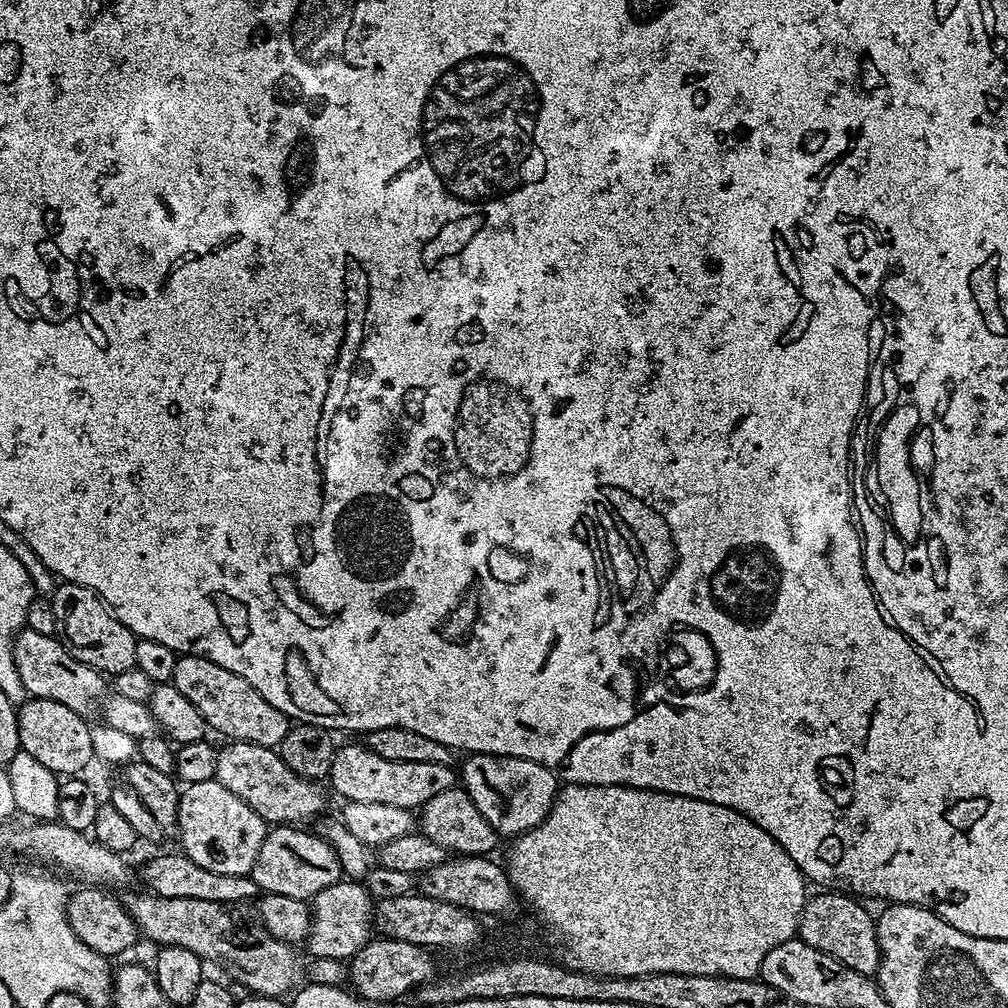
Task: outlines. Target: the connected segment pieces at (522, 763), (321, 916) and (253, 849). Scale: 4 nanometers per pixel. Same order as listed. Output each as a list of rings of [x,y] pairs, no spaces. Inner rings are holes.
[[[477,752],[467,757],[468,761],[464,765],[461,763],[458,768],[458,776],[462,781],[462,787],[468,796],[478,806],[478,811],[490,826],[501,837],[515,838],[524,833],[534,830],[550,814],[552,804],[558,795],[558,777],[546,766],[542,766],[533,760],[526,758],[514,758],[513,756],[491,756],[485,752]]]
[[[341,878],[337,884],[326,886],[310,901],[312,930],[306,941],[307,955],[312,958],[334,958],[351,961],[352,956],[362,950],[374,936],[374,899],[363,883]]]
[[[213,778],[206,782],[194,782],[181,791],[175,831],[180,832],[183,855],[188,856],[194,866],[214,870],[214,874],[247,876],[270,828],[249,804],[238,798],[238,794],[230,794],[226,786]]]

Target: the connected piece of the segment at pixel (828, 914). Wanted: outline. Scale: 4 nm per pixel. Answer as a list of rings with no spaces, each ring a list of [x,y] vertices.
[[[824,890],[807,901],[800,915],[798,939],[822,954],[830,954],[838,962],[858,970],[858,974],[875,977],[880,971],[880,947],[876,937],[876,921],[873,913],[863,908],[859,899],[839,890]]]

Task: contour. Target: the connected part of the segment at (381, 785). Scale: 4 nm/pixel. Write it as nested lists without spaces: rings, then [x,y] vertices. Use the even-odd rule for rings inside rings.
[[[363,743],[348,744],[337,747],[330,773],[332,788],[345,801],[386,802],[389,806],[402,806],[419,810],[423,808],[434,794],[453,787],[454,772],[452,768],[438,766],[434,762],[386,762],[378,758]],[[453,776],[453,780],[452,780]]]

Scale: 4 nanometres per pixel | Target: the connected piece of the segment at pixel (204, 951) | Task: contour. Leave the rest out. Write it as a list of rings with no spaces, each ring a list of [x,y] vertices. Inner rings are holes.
[[[144,890],[144,893],[127,892],[122,896],[124,909],[128,911],[130,918],[134,918],[137,933],[143,939],[145,936],[146,939],[153,940],[153,945],[182,946],[186,950],[194,950],[201,961],[229,968],[236,975],[237,982],[248,988],[244,990],[258,996],[284,998],[305,983],[306,960],[301,949],[274,938],[274,934],[270,934],[270,930],[266,930],[266,926],[258,918],[251,903],[166,898],[157,896],[151,890]]]

